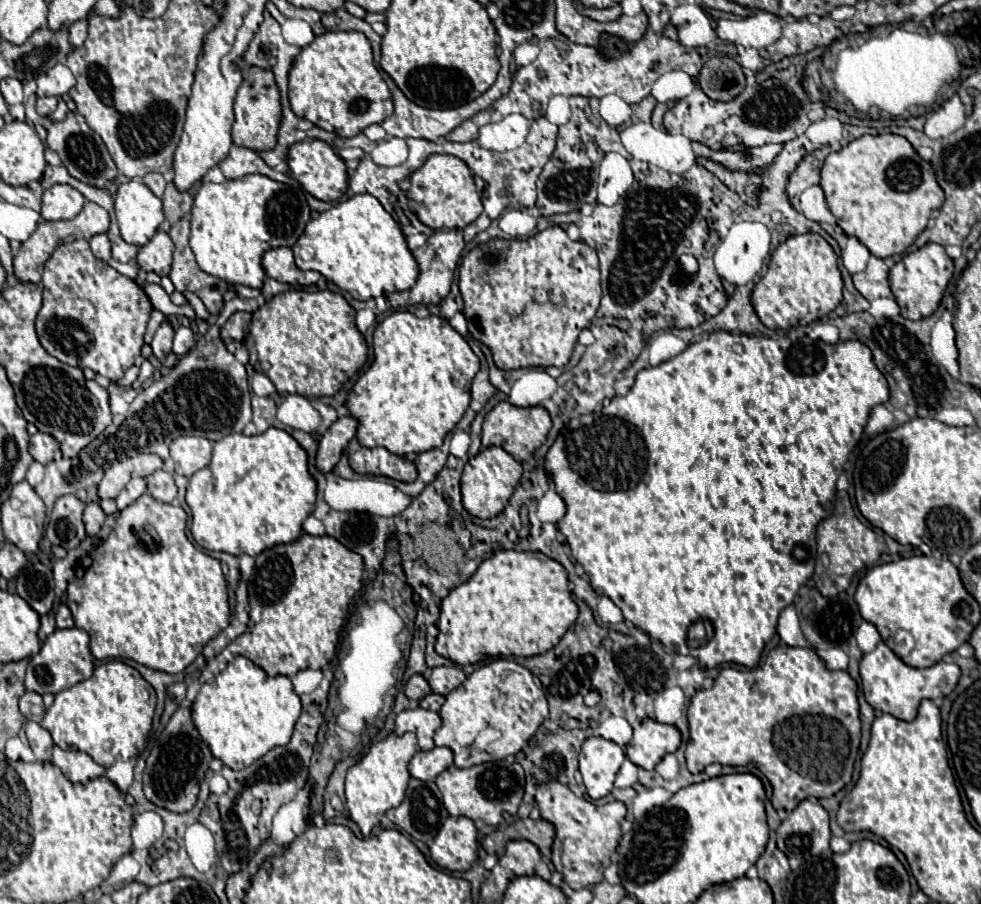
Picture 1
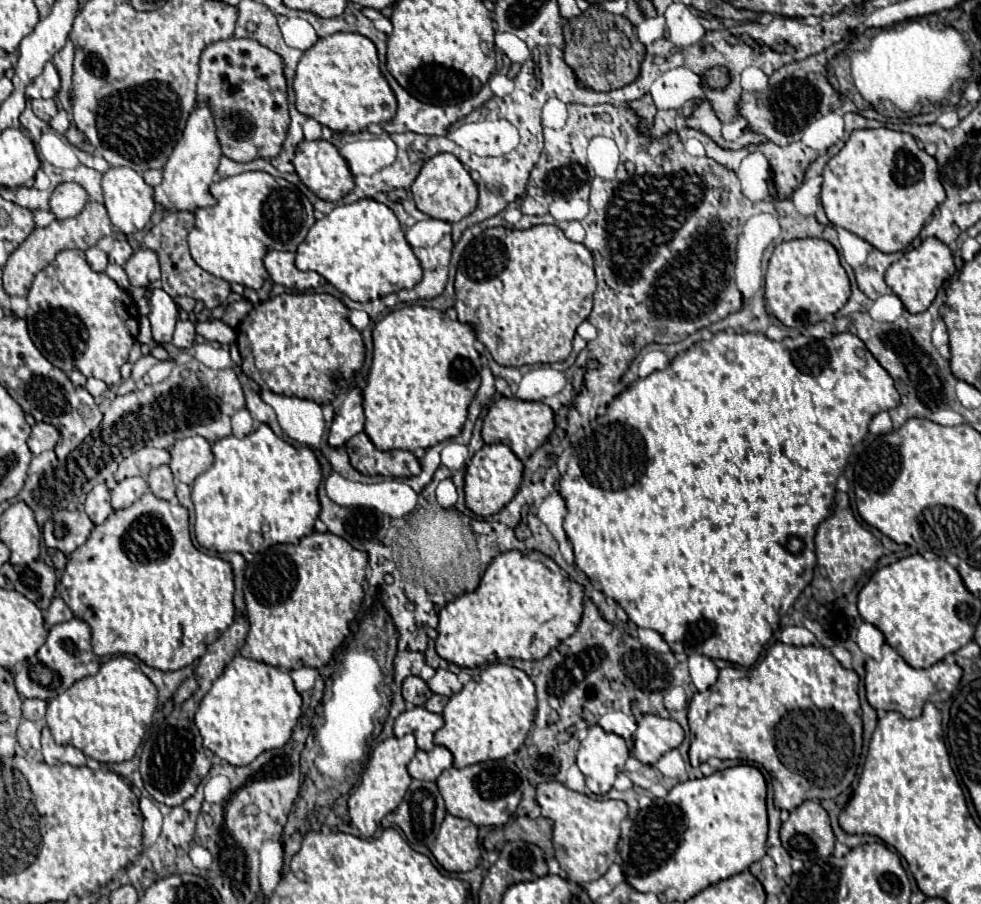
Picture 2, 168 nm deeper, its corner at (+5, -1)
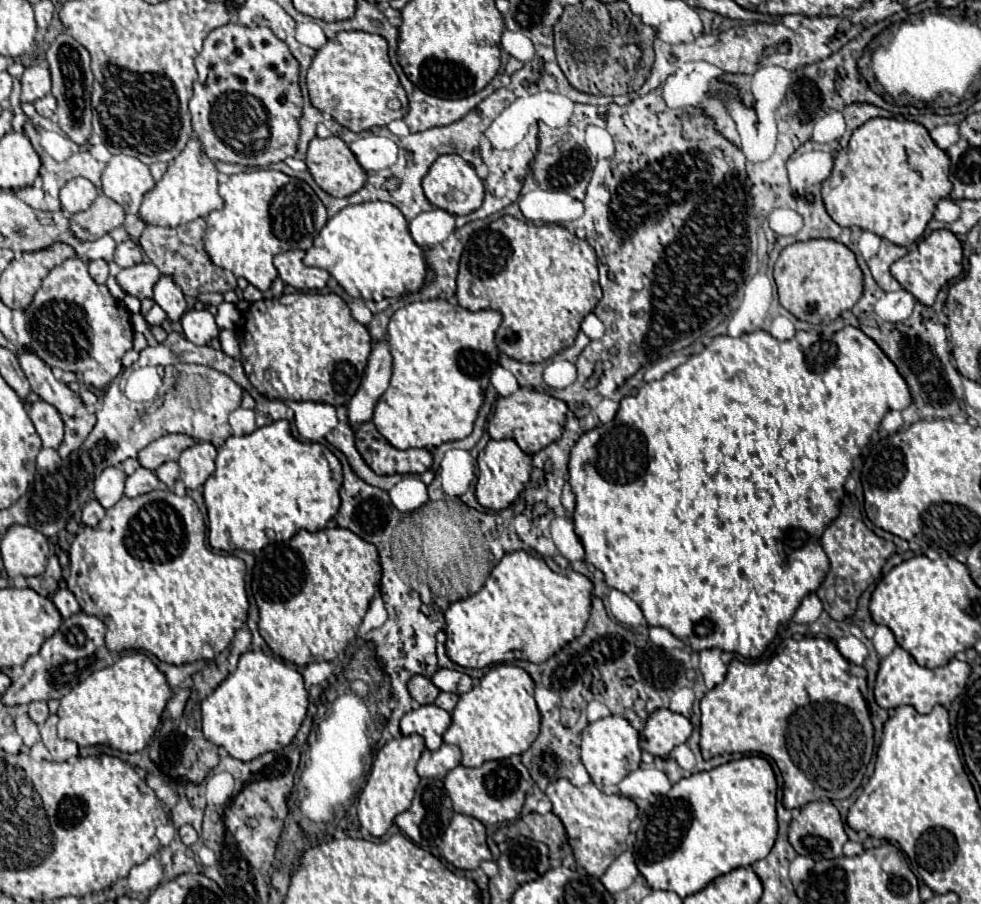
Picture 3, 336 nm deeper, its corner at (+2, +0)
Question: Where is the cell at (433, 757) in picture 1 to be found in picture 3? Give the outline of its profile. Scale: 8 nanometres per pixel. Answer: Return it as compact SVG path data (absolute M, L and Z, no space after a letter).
M442 744L434 752L424 750L416 770L418 770L420 778L442 780L458 764L460 764L460 750L456 746L452 746L452 744Z

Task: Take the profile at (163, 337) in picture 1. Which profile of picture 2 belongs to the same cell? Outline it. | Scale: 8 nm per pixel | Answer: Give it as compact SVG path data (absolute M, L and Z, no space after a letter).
M155 289L151 295L149 321L153 329L153 339L159 345L165 345L171 341L177 319L179 319L179 307L173 301L173 297L169 297L163 289Z

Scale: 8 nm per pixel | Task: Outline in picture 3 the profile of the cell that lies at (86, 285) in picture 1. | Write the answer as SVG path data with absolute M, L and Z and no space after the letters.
M78 256L66 258L60 266L54 266L48 276L42 280L42 286L36 290L34 300L26 308L26 320L30 326L30 346L34 352L52 368L68 370L78 376L90 388L102 388L110 384L122 370L122 356L132 348L132 322L126 306L116 300L106 284L98 284L88 274L88 264Z

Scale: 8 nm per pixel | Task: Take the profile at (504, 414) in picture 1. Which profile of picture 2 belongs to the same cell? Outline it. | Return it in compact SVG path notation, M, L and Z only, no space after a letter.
M499 397L489 407L483 419L481 435L485 443L505 443L521 461L527 461L529 455L549 439L553 429L555 429L555 415L549 405L541 401L521 401L515 397Z

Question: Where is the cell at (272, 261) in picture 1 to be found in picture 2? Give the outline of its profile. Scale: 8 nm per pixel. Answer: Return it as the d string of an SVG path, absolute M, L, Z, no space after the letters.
M269 251L265 255L265 267L273 279L273 283L283 285L295 291L317 289L321 277L315 271L299 271L295 267L295 253L289 251Z

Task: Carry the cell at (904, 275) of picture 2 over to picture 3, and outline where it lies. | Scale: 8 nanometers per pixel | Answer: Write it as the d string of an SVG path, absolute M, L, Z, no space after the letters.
M934 230L924 242L918 244L916 252L910 250L904 258L894 262L890 272L900 282L900 286L908 290L920 304L932 306L936 294L948 282L948 278L954 278L962 272L962 246L950 230Z

